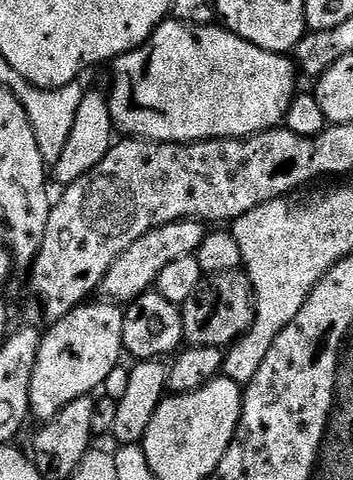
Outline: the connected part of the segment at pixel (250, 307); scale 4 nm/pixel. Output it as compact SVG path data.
M241 269L210 273L195 287L195 295L179 306L185 341L190 346L215 347L224 350L238 341L255 323L257 296L248 273Z

